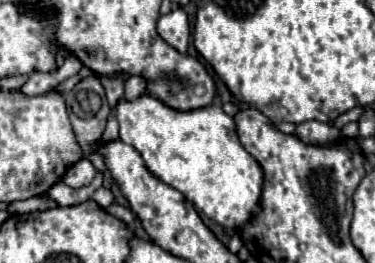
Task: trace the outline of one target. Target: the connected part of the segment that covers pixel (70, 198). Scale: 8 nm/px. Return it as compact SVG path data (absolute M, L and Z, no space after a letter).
M98 172L90 186L75 190L66 184L62 184L62 182L58 182L56 186L52 186L52 194L54 194L54 200L58 202L58 206L72 206L72 204L80 204L80 202L88 200L100 186L102 186L102 174Z

